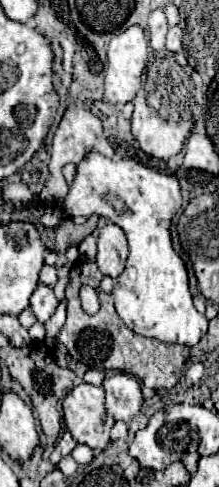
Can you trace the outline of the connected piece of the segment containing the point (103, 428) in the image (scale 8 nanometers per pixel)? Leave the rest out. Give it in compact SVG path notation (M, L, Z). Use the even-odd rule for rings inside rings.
M81 383L63 401L63 420L73 439L91 449L105 449L115 419L107 413L103 387Z

